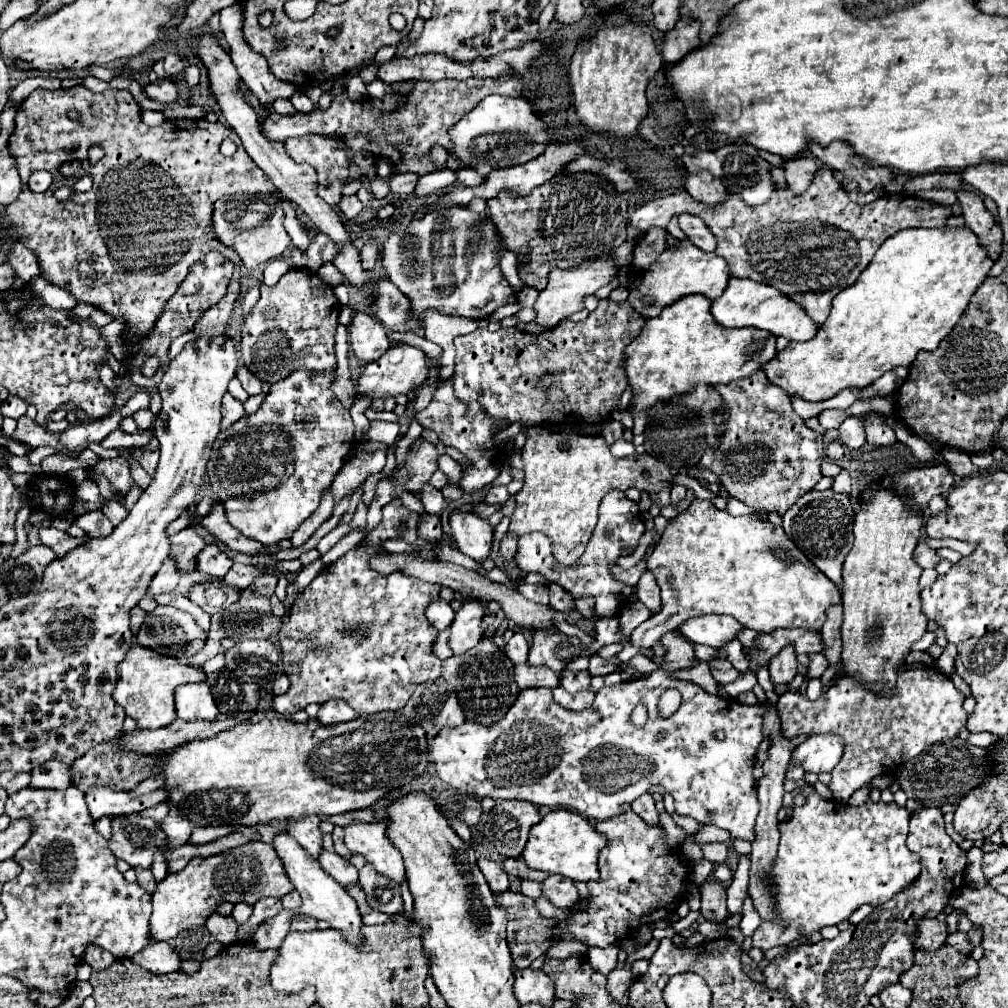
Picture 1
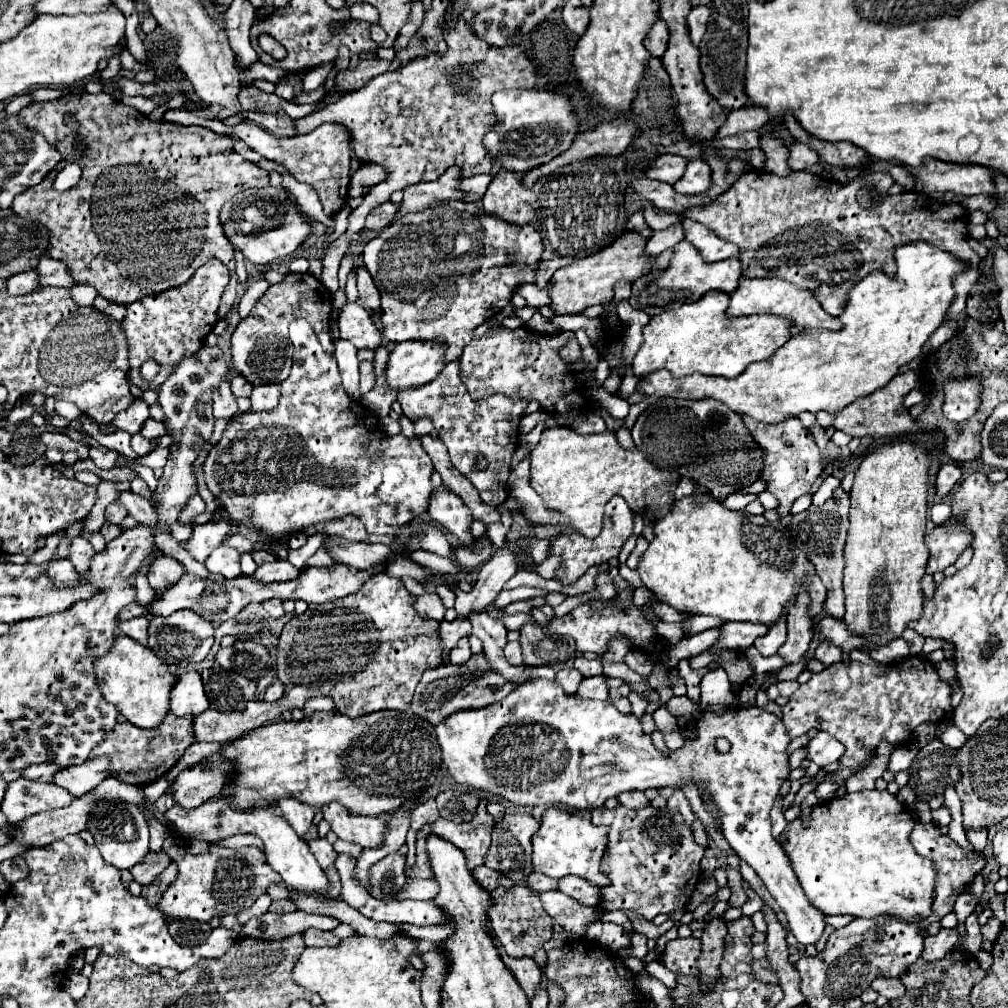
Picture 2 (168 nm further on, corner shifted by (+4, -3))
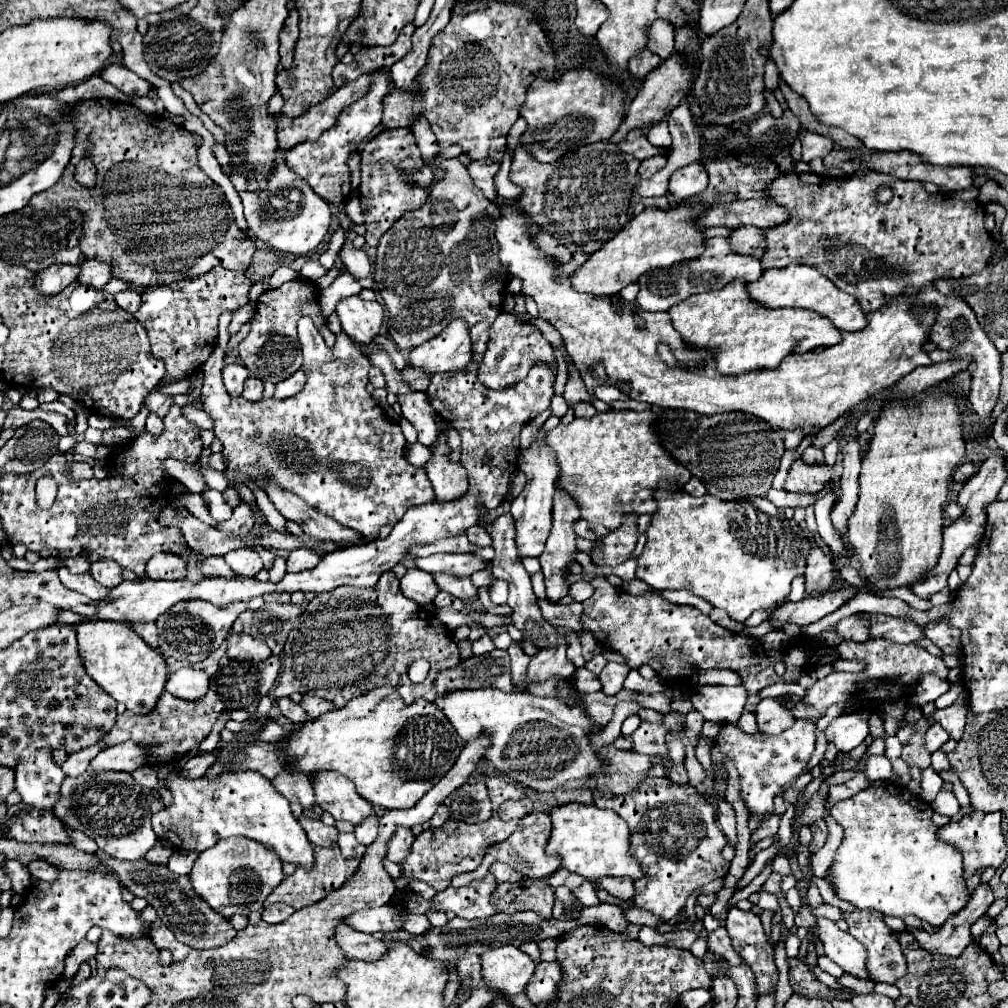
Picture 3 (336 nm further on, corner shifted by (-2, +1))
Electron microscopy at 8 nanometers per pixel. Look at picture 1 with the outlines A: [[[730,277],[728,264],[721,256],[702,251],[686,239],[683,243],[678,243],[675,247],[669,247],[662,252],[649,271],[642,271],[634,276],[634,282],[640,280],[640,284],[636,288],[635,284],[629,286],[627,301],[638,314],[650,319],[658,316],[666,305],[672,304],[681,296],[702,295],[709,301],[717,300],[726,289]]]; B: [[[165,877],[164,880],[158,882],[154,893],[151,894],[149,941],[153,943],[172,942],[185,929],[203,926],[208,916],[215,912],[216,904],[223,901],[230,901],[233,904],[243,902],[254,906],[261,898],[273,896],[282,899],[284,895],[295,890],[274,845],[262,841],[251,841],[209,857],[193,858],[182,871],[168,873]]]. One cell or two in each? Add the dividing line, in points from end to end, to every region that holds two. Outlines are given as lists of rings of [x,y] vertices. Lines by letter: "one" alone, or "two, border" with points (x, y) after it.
A: one
B: one

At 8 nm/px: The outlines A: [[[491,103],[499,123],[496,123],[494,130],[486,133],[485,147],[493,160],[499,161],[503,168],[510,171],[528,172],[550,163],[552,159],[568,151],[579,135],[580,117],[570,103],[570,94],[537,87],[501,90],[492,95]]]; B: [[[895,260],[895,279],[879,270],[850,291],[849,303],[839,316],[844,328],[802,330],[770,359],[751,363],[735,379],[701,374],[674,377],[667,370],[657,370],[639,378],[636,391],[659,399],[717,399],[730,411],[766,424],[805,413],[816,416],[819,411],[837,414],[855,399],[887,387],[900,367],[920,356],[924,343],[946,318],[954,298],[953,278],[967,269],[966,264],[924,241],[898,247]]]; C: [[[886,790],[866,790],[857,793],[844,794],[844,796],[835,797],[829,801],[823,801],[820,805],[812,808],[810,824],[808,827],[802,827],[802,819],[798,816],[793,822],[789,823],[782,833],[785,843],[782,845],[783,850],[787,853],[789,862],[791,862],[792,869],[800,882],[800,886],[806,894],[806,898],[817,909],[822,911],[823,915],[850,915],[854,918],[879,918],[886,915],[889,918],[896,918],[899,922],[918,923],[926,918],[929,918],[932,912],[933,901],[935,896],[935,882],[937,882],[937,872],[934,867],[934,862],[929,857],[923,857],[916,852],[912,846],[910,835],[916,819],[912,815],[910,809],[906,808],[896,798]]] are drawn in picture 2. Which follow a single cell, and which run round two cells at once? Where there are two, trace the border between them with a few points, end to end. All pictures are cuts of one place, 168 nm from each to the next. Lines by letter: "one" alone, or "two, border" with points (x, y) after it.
A: one
B: one
C: one

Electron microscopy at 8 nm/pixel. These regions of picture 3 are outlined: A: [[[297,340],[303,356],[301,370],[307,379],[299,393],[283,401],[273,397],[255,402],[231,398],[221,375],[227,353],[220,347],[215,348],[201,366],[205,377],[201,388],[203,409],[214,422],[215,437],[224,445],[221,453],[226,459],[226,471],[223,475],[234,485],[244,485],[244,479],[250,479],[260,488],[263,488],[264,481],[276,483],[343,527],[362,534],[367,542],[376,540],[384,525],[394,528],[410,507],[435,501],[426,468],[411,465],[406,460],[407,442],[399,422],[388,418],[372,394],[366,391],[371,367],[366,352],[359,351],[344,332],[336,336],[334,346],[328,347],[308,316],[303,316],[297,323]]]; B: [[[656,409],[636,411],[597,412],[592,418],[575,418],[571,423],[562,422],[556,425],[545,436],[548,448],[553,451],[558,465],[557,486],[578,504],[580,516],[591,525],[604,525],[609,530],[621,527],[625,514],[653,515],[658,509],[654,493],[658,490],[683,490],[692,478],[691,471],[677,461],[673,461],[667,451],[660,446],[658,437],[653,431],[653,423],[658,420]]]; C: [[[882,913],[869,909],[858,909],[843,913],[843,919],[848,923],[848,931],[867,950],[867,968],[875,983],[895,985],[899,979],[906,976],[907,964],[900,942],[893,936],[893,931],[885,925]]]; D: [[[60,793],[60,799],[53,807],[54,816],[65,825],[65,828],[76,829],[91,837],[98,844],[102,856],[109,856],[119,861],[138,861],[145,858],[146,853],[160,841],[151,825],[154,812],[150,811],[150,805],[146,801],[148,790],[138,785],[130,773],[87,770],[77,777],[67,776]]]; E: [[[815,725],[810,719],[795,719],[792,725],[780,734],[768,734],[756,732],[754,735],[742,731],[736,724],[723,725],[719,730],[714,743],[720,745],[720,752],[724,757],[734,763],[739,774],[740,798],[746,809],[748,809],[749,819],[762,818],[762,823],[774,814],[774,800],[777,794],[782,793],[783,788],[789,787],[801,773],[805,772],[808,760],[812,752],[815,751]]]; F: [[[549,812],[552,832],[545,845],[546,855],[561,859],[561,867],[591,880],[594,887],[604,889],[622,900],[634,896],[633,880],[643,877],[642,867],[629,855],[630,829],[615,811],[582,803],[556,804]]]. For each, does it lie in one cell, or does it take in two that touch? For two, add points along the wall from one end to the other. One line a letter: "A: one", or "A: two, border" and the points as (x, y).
A: one
B: one
C: one
D: one
E: one
F: two, border (633, 879), (628, 876), (614, 877), (604, 875), (591, 880)

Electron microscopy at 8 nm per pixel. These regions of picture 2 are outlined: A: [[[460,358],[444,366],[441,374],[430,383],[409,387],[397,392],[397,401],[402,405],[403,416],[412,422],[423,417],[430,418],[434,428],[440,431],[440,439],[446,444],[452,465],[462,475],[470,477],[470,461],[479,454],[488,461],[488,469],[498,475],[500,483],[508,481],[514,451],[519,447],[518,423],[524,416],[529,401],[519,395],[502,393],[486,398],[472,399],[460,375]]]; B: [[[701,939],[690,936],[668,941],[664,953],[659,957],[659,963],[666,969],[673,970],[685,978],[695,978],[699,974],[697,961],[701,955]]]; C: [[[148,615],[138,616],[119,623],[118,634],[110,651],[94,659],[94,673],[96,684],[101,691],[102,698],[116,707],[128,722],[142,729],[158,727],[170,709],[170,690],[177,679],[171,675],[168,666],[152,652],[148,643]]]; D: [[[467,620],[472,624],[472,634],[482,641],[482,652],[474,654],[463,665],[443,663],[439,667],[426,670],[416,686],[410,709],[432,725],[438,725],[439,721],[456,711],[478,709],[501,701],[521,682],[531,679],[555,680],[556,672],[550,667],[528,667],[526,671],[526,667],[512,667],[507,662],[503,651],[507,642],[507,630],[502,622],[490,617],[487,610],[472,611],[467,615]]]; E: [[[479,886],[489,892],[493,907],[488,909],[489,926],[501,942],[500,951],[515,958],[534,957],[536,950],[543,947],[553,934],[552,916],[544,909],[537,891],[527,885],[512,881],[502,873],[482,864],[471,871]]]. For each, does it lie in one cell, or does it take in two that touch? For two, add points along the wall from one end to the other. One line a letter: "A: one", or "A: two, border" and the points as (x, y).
A: one
B: one
C: two, border (118, 633), (126, 634), (146, 646)
D: two, border (483, 650), (491, 668), (506, 678), (511, 679), (516, 684)
E: two, border (516, 882), (508, 888), (496, 887), (489, 892)

